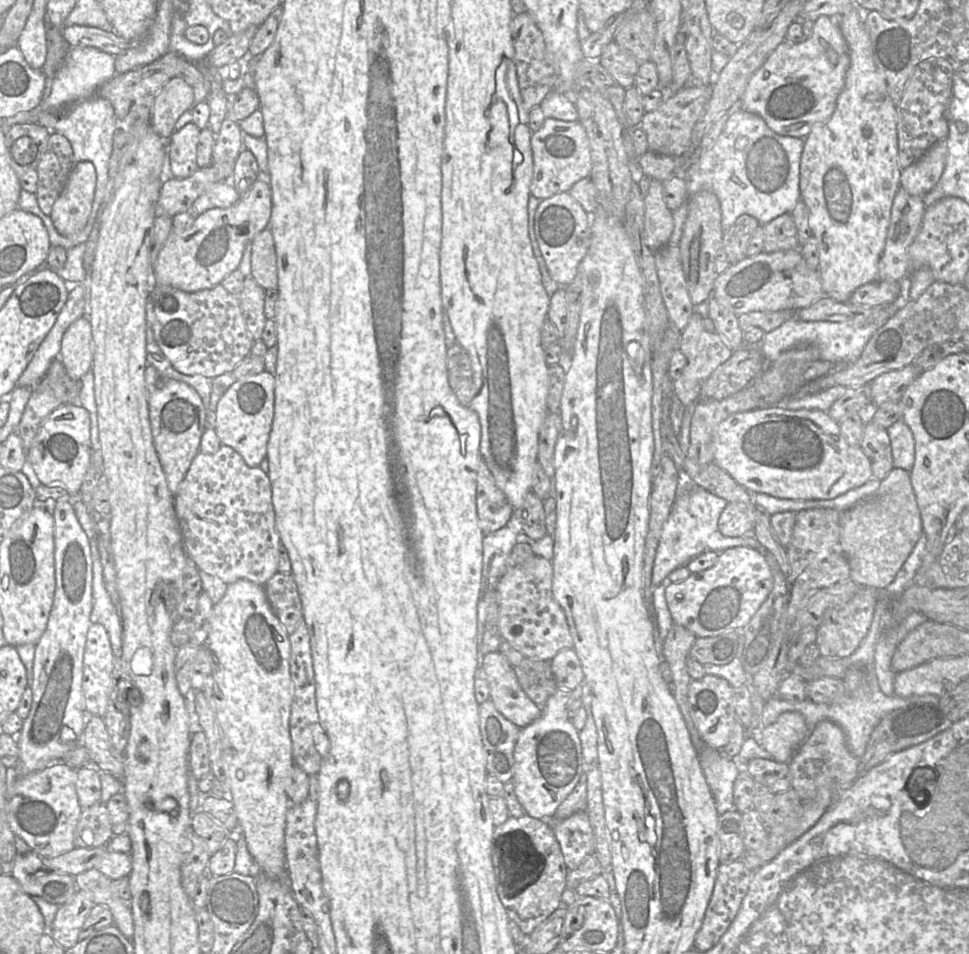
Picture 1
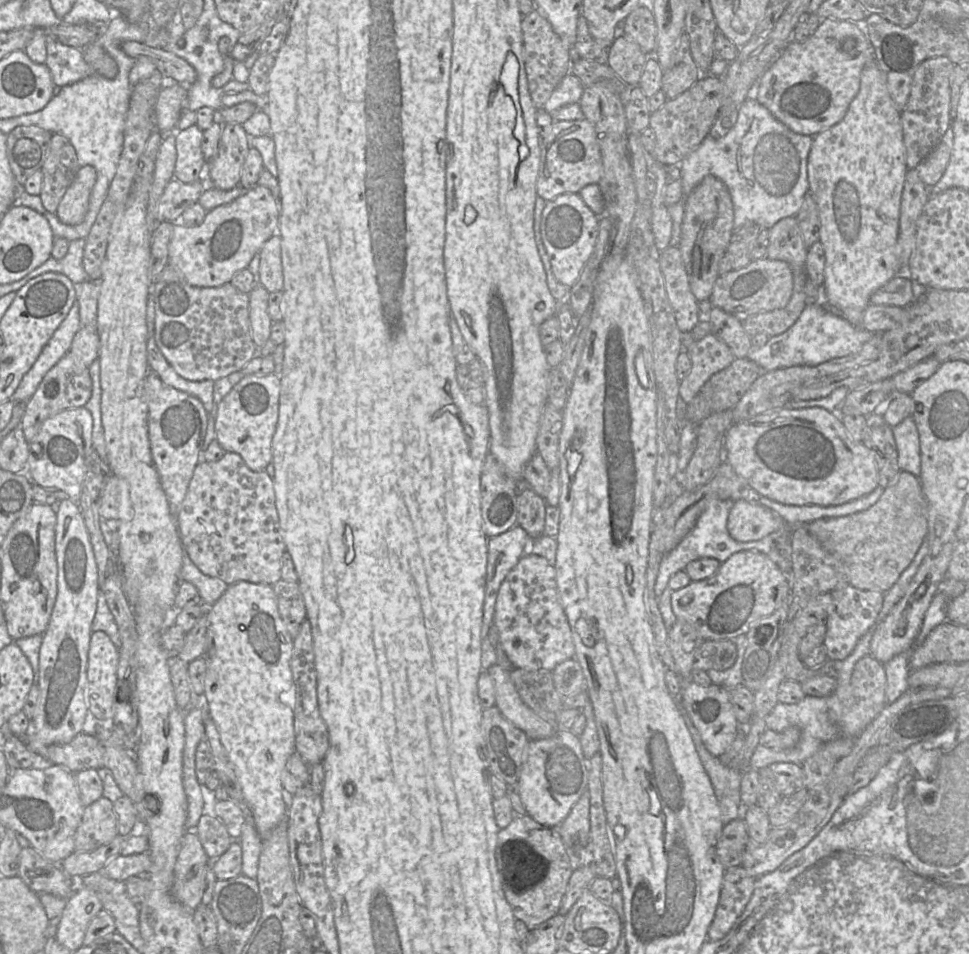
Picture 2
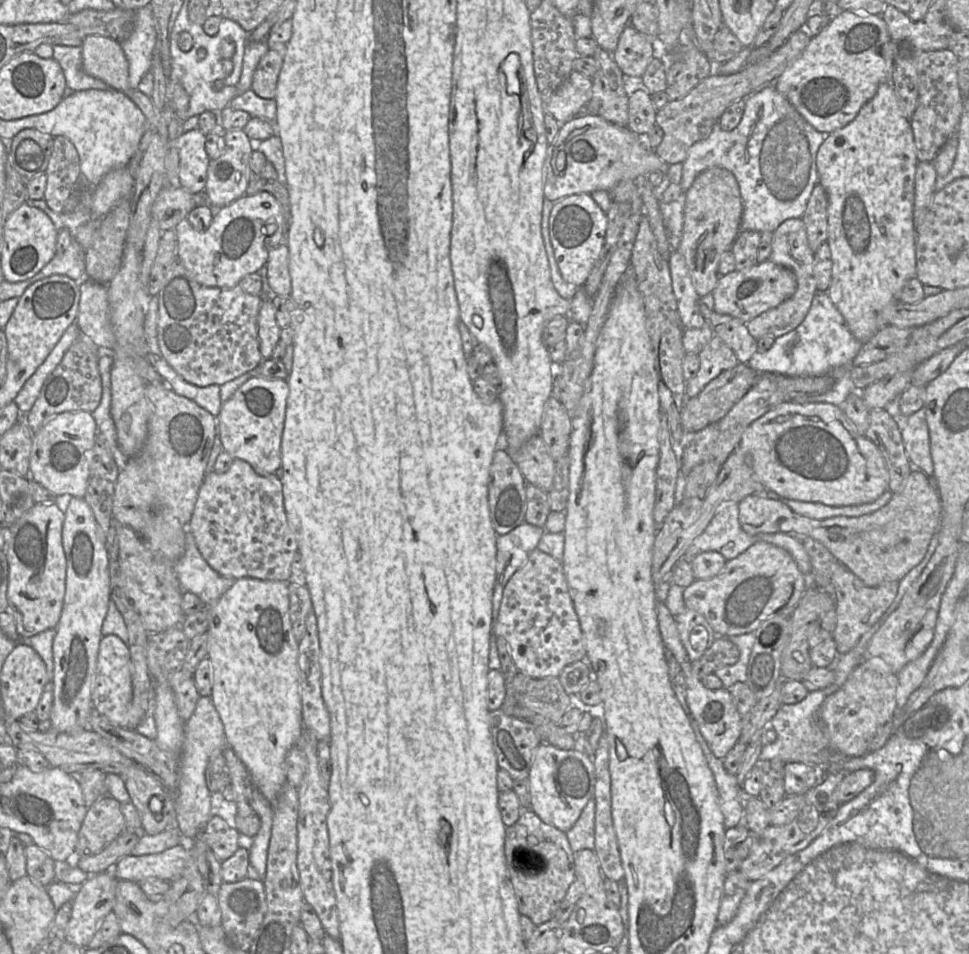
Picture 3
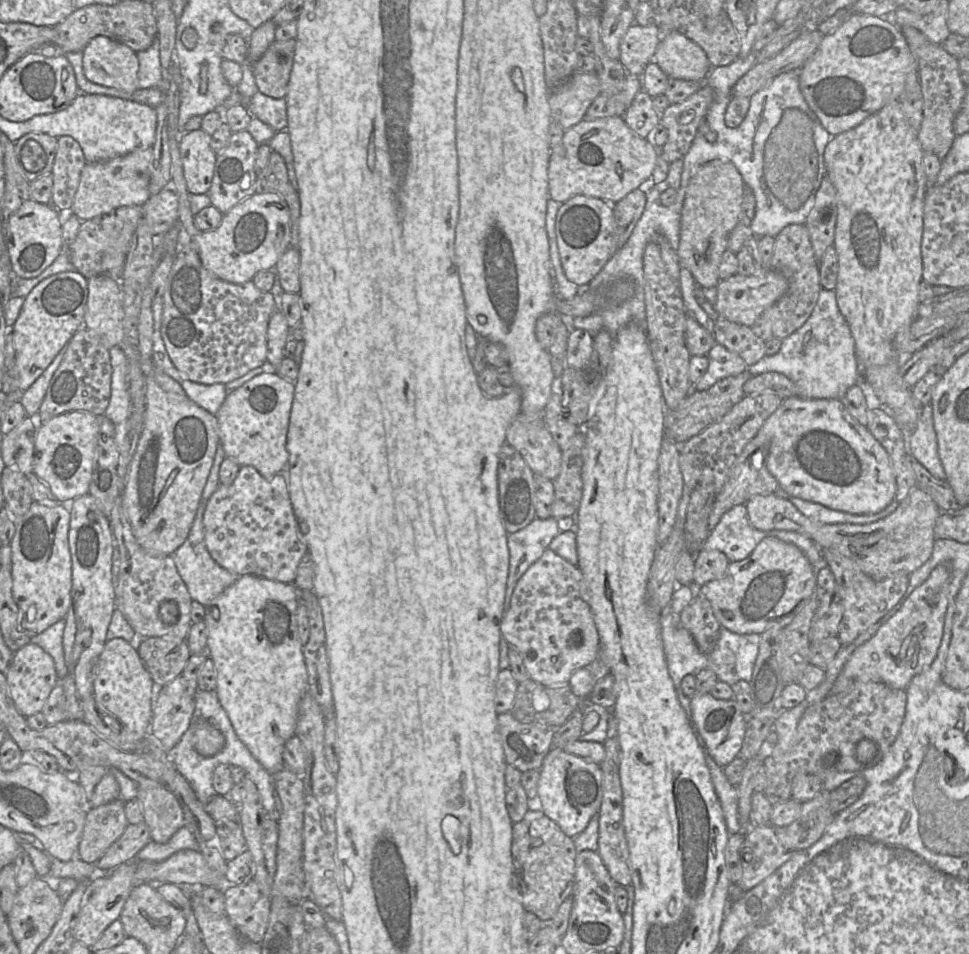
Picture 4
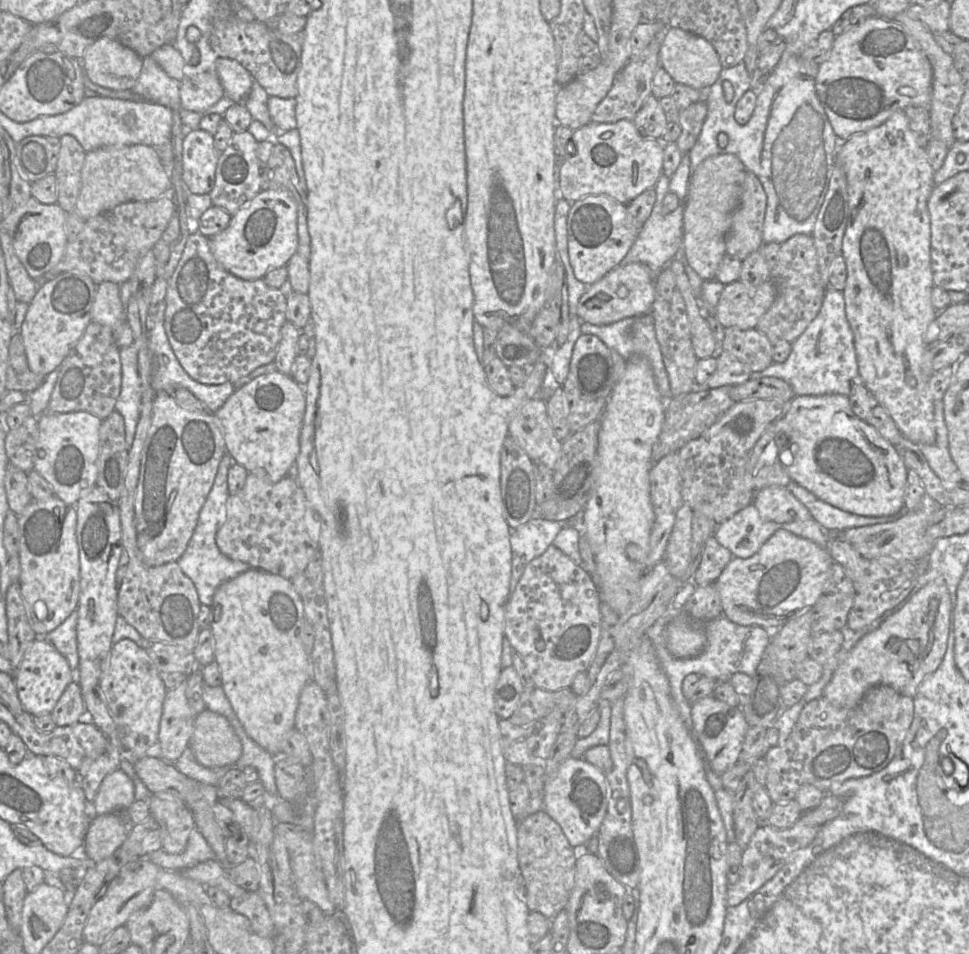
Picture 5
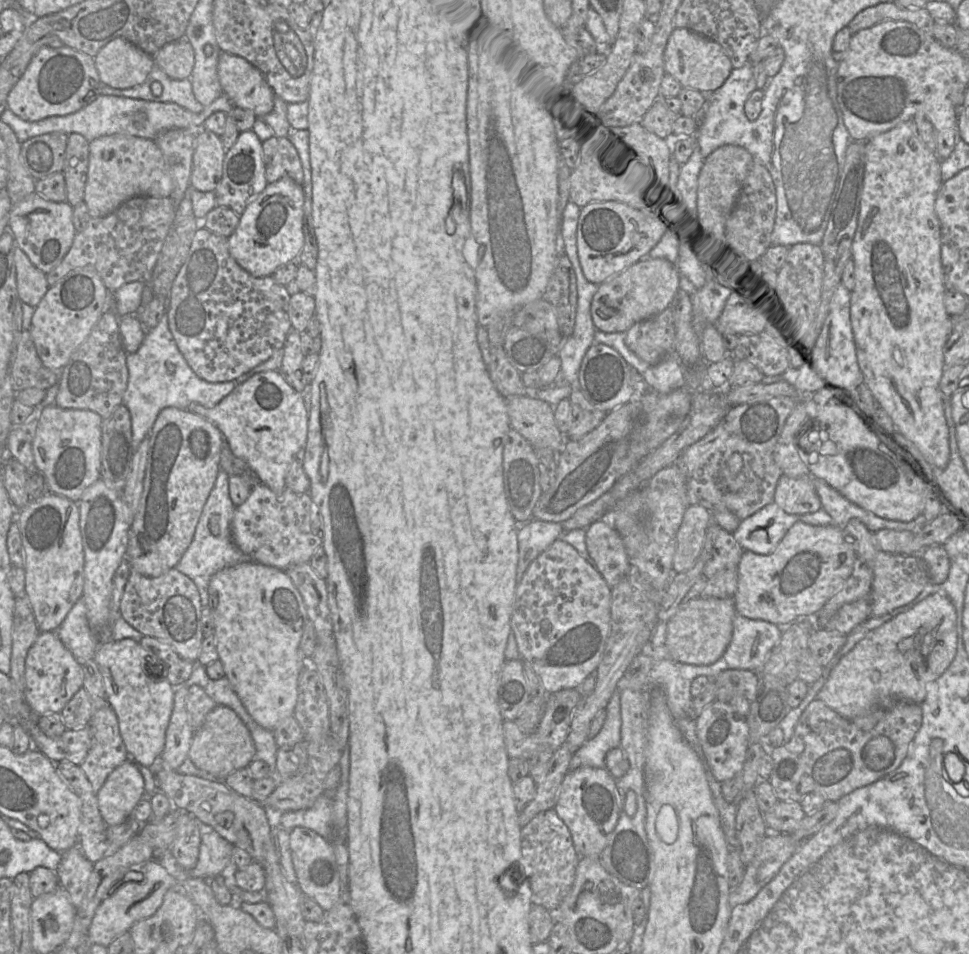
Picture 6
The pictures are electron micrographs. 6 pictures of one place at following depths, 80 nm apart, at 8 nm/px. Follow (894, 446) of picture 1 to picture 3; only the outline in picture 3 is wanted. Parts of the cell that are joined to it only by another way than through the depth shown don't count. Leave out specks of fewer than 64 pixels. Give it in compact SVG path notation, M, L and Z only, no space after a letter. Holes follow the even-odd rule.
M922 407L919 411L902 419L902 424L899 426L906 454L913 468L923 472L927 477L932 479L934 467L930 452L930 436L926 420L926 413Z

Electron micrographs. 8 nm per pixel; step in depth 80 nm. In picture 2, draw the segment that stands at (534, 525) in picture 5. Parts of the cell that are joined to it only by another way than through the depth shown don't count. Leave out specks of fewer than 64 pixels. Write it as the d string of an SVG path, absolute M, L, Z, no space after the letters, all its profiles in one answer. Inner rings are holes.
M519 524L488 538L482 638L487 636L494 623L496 601L502 582L528 551L532 540Z

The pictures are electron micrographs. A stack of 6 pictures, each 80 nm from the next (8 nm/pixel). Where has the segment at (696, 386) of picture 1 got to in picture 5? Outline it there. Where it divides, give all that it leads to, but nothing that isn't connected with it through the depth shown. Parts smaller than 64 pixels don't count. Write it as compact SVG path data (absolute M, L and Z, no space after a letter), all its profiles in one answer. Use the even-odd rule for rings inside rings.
M720 349L715 357L716 369L708 381L699 387L707 389L721 386L737 386L752 377L752 371L747 364L738 360L727 351Z

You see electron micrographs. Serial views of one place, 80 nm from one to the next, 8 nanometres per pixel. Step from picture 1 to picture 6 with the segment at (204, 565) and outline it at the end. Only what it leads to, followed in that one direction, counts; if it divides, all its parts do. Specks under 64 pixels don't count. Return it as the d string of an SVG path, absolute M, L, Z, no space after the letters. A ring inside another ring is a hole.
M261 482L251 487L250 495L243 504L235 506L231 535L233 542L244 554L261 564L284 571L291 565L309 562L323 541L322 521L309 493L294 493L285 488L282 493L277 494Z

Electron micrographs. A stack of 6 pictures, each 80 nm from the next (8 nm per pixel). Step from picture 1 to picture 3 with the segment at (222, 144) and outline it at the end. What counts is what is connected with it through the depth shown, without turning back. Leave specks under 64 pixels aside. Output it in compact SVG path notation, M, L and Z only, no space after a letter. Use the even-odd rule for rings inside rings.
M243 129L228 130L225 148L208 166L205 193L211 207L224 207L246 194L250 181L251 139Z

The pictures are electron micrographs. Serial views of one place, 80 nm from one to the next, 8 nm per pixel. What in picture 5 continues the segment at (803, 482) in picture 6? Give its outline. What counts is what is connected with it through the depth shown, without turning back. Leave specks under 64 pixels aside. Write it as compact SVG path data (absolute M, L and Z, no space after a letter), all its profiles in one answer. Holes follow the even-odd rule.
M769 486L758 490L752 504L766 521L782 524L813 519L809 510L784 487Z

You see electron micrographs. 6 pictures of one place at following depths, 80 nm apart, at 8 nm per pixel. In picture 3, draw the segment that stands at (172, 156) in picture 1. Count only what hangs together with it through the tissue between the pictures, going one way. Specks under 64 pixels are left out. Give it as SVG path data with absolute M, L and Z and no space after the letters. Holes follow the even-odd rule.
M193 129L179 136L176 147L179 152L179 182L191 193L205 192L210 158L205 150L206 135Z

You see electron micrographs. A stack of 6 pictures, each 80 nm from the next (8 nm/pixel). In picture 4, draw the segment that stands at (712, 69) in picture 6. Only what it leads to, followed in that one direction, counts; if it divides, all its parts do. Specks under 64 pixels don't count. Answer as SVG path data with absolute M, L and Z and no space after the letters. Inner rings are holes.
M670 31L662 36L651 62L657 64L669 78L690 81L704 80L712 68L703 48L678 31Z

